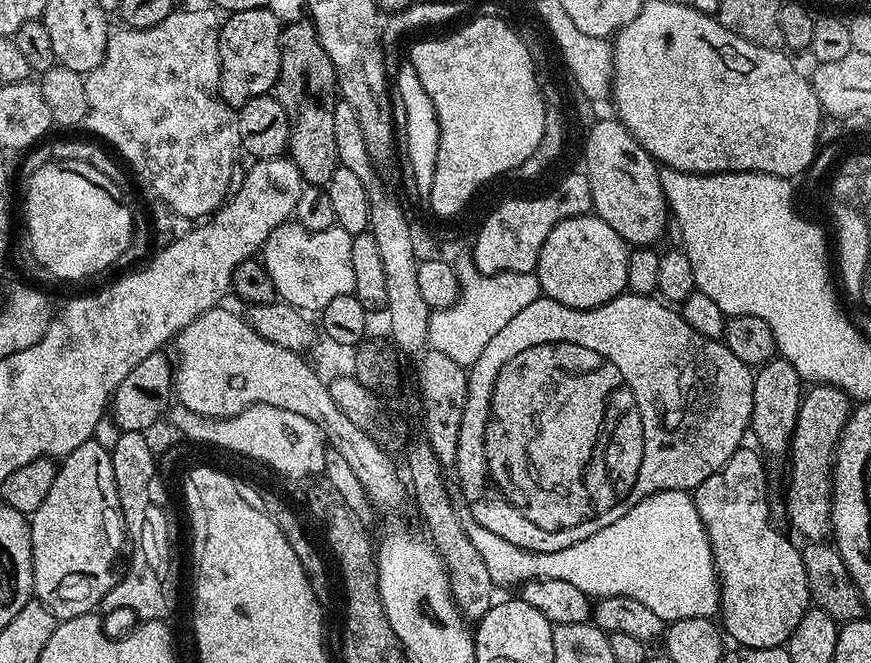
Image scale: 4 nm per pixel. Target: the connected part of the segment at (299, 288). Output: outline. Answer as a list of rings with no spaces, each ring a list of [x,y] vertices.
[[[295,222],[279,224],[264,239],[262,249],[262,263],[274,282],[277,297],[305,314],[320,314],[330,302],[334,302],[334,298],[353,295],[352,237],[346,230],[335,226],[311,232]]]

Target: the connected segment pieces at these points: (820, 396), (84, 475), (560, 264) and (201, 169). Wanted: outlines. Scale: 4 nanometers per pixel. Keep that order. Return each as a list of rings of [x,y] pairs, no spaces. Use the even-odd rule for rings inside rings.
[[[818,384],[803,393],[786,457],[788,489],[784,492],[784,508],[793,530],[805,536],[805,541],[820,542],[831,533],[832,465],[836,459],[836,444],[844,433],[853,407],[848,393],[833,384]]]
[[[93,438],[82,442],[78,450],[74,450],[69,456],[63,457],[59,461],[54,486],[50,486],[50,494],[46,494],[46,499],[42,501],[42,506],[38,506],[36,512],[31,513],[30,523],[32,525],[32,565],[34,566],[34,586],[32,591],[35,599],[43,602],[46,610],[56,616],[57,621],[78,618],[82,614],[93,611],[101,603],[104,595],[117,584],[118,571],[116,567],[120,564],[120,555],[125,555],[124,540],[126,544],[126,529],[124,527],[124,515],[120,509],[120,499],[118,498],[118,486],[114,486],[114,466],[112,465],[112,453],[109,449],[101,446],[100,441]]]
[[[589,214],[566,218],[550,230],[536,263],[541,293],[571,308],[597,308],[621,295],[628,287],[626,262],[629,245],[614,234],[601,216]]]
[[[212,6],[209,8],[188,8],[185,12],[180,11],[172,11],[169,16],[162,18],[162,22],[158,22],[158,26],[150,26],[149,28],[120,26],[117,32],[115,29],[109,35],[106,54],[102,58],[102,62],[93,72],[84,76],[86,102],[88,103],[86,127],[88,126],[89,130],[93,132],[93,134],[91,133],[93,137],[101,136],[101,138],[96,138],[103,141],[105,145],[113,144],[120,151],[121,157],[119,156],[119,159],[121,161],[124,159],[160,195],[158,197],[163,203],[171,207],[174,212],[196,222],[201,218],[211,217],[212,213],[225,203],[230,195],[230,189],[233,187],[232,163],[236,160],[236,152],[238,153],[237,125],[234,123],[233,109],[228,107],[220,93],[221,17],[216,17],[218,15],[217,9]]]

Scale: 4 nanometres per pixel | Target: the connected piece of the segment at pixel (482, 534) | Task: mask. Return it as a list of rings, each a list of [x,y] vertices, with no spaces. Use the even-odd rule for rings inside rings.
[[[666,490],[650,494],[638,506],[626,510],[618,522],[598,530],[598,534],[590,534],[590,538],[582,538],[582,542],[574,542],[574,546],[566,546],[566,550],[531,552],[514,546],[514,542],[506,542],[506,538],[498,538],[486,526],[469,523],[466,529],[496,586],[520,586],[525,580],[562,578],[562,582],[578,586],[590,598],[634,598],[665,618],[712,618],[722,608],[712,547],[695,499],[687,492]]]

